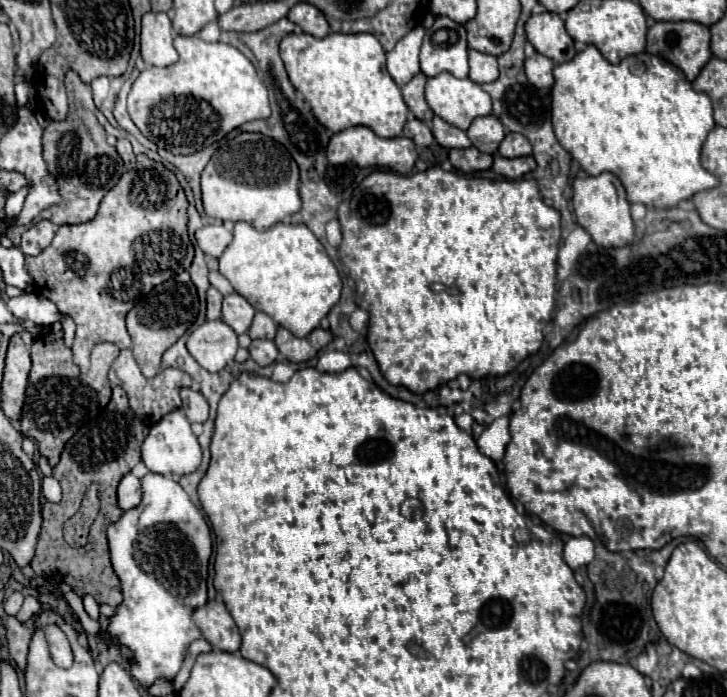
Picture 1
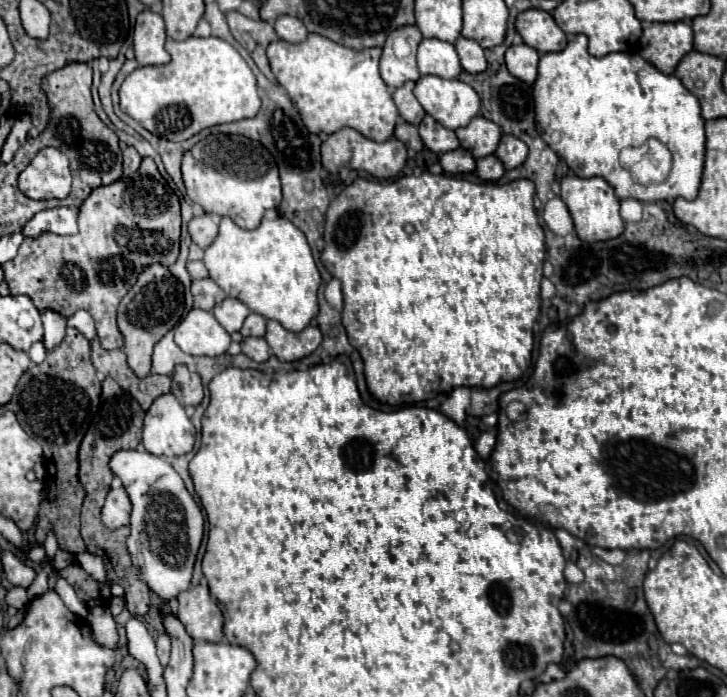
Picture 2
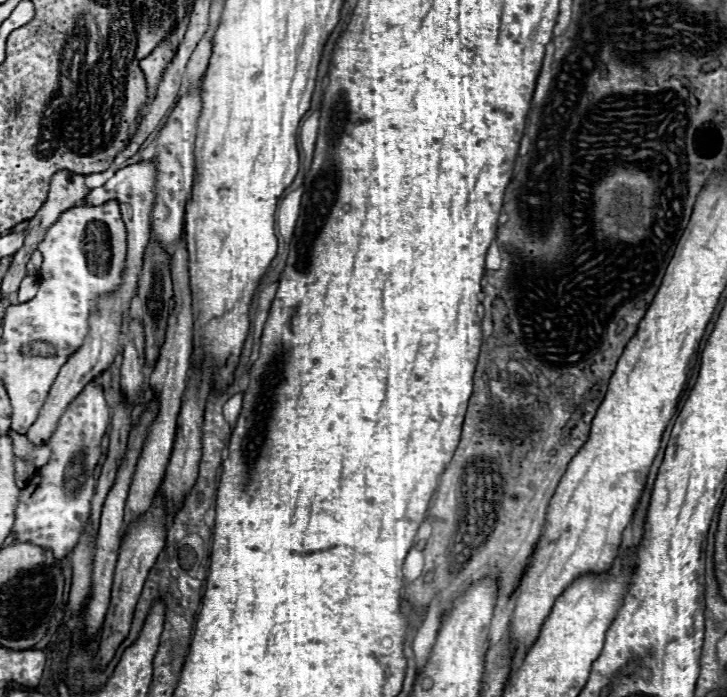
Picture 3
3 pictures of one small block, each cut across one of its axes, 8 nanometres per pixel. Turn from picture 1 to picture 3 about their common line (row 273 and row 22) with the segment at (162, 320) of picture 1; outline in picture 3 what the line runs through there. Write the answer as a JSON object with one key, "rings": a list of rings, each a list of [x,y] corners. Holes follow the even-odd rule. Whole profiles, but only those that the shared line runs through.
{"rings":[[[188,16],[182,20],[182,24],[178,28],[174,28],[174,32],[146,60],[142,60],[140,68],[146,74],[148,88],[150,88],[150,96],[156,96],[156,88],[158,88],[158,82],[162,78],[162,72],[164,72],[166,64],[172,60],[172,56],[176,54],[176,48],[180,44],[180,40],[184,38],[186,26],[188,26]]]}

